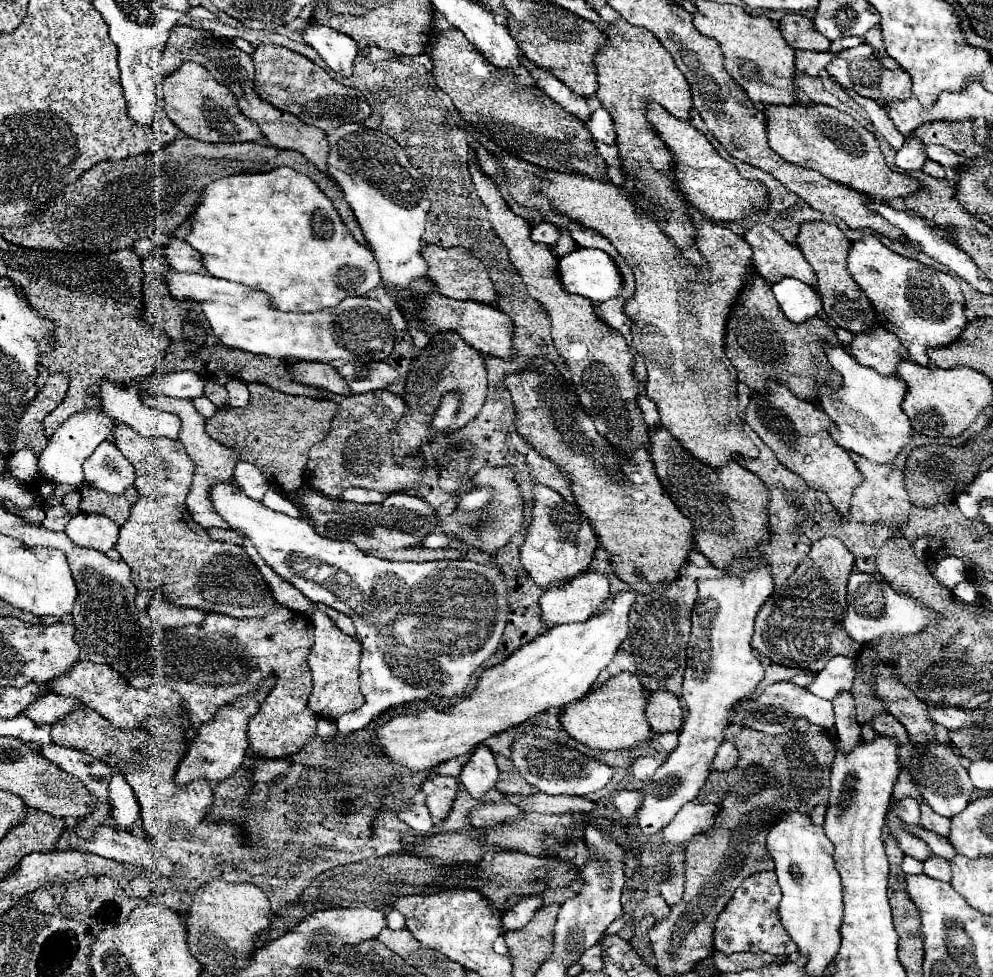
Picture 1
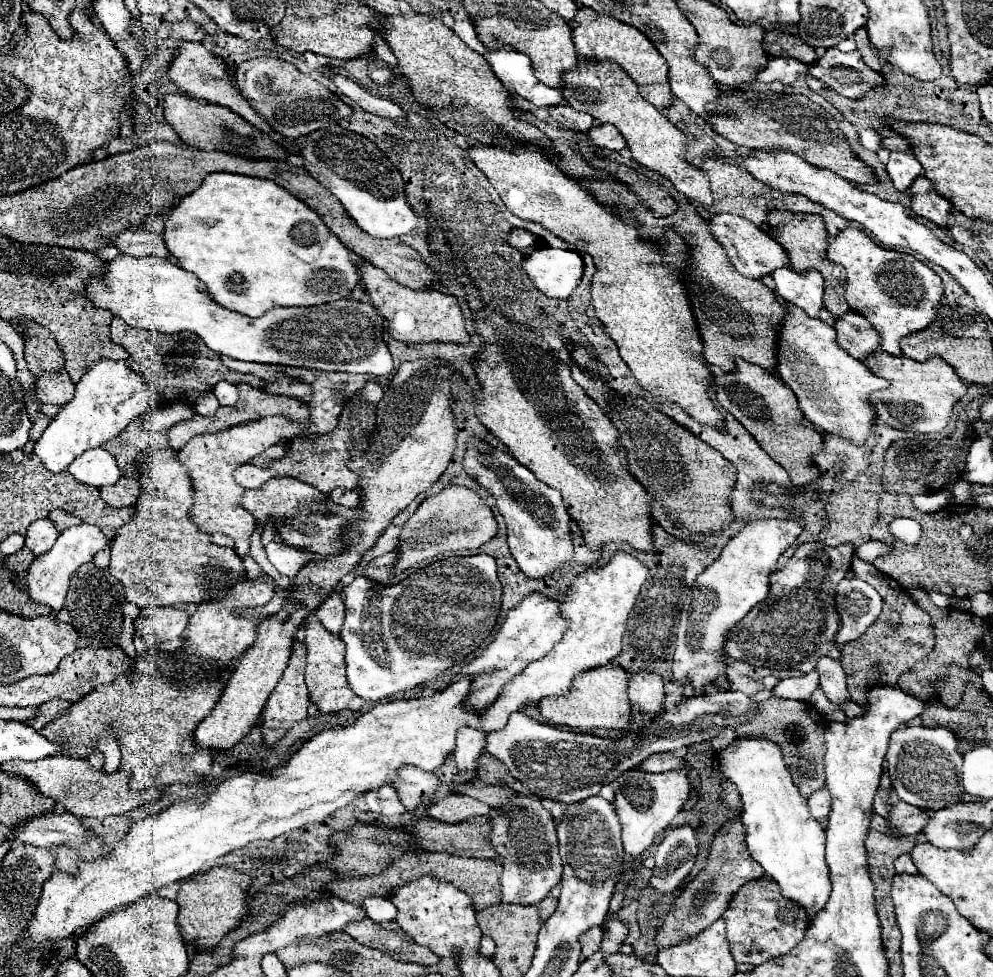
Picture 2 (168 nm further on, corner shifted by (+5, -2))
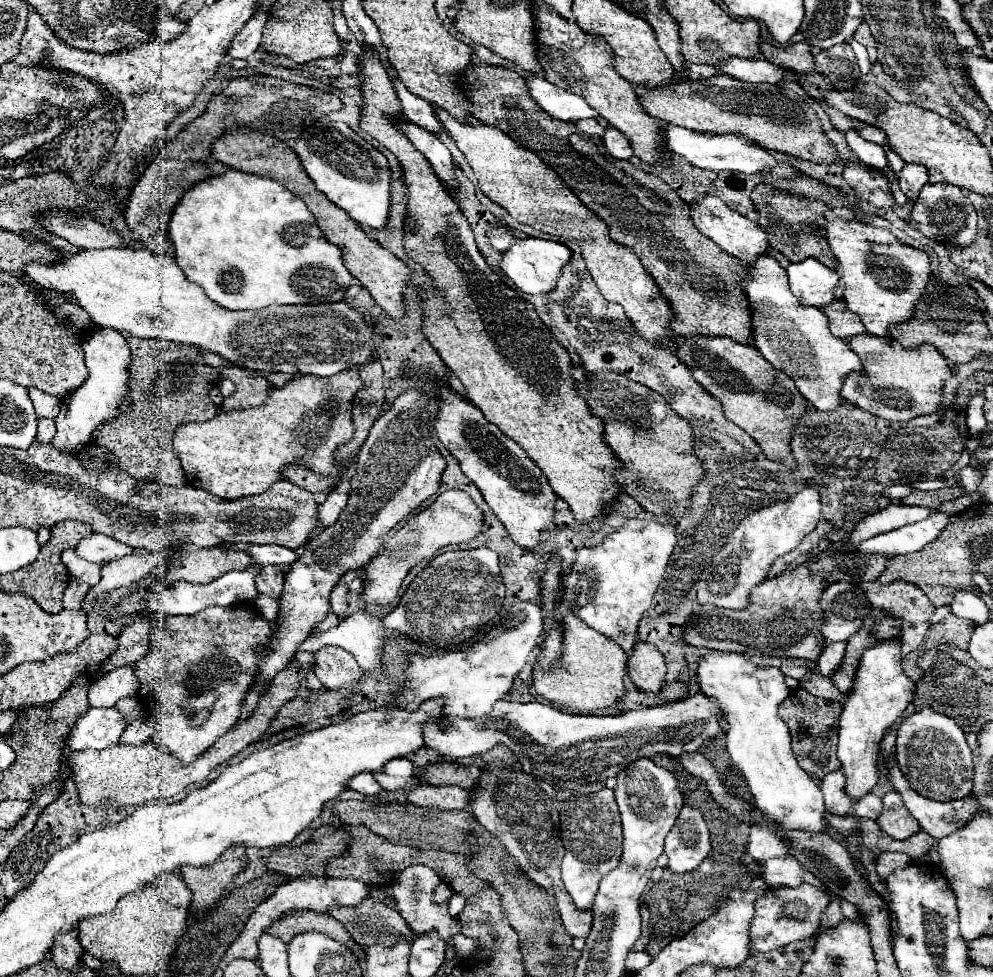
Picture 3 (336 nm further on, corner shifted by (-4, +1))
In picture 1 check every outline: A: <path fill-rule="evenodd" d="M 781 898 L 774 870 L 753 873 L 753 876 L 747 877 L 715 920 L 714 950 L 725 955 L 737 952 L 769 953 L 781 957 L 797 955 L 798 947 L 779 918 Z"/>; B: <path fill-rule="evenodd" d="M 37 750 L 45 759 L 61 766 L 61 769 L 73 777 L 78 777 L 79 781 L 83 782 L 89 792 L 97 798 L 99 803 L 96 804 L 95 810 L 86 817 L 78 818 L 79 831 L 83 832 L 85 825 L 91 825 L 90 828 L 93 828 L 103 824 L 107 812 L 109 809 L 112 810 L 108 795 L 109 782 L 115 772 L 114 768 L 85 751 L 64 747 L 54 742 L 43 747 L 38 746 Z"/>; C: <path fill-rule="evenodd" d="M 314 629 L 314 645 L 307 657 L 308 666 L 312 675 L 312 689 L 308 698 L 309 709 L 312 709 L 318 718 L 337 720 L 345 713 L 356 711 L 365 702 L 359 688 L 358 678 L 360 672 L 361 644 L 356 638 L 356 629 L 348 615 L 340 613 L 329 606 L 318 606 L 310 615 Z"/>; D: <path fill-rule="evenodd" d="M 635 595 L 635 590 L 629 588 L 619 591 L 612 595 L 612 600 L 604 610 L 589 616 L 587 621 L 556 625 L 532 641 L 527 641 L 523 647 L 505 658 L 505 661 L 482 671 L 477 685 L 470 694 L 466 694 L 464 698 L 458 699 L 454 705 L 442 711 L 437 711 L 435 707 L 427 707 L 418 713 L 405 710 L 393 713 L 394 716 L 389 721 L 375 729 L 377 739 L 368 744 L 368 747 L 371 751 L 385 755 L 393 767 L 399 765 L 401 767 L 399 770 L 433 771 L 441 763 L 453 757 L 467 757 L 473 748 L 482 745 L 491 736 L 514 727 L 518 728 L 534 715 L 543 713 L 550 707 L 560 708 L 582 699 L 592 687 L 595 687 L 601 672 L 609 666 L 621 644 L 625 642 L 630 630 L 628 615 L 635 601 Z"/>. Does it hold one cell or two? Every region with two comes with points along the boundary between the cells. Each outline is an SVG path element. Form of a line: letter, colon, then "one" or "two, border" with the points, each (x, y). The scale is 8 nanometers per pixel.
A: one
B: one
C: two, border (321, 606), (321, 609), (337, 626), (347, 634), (355, 636)
D: one

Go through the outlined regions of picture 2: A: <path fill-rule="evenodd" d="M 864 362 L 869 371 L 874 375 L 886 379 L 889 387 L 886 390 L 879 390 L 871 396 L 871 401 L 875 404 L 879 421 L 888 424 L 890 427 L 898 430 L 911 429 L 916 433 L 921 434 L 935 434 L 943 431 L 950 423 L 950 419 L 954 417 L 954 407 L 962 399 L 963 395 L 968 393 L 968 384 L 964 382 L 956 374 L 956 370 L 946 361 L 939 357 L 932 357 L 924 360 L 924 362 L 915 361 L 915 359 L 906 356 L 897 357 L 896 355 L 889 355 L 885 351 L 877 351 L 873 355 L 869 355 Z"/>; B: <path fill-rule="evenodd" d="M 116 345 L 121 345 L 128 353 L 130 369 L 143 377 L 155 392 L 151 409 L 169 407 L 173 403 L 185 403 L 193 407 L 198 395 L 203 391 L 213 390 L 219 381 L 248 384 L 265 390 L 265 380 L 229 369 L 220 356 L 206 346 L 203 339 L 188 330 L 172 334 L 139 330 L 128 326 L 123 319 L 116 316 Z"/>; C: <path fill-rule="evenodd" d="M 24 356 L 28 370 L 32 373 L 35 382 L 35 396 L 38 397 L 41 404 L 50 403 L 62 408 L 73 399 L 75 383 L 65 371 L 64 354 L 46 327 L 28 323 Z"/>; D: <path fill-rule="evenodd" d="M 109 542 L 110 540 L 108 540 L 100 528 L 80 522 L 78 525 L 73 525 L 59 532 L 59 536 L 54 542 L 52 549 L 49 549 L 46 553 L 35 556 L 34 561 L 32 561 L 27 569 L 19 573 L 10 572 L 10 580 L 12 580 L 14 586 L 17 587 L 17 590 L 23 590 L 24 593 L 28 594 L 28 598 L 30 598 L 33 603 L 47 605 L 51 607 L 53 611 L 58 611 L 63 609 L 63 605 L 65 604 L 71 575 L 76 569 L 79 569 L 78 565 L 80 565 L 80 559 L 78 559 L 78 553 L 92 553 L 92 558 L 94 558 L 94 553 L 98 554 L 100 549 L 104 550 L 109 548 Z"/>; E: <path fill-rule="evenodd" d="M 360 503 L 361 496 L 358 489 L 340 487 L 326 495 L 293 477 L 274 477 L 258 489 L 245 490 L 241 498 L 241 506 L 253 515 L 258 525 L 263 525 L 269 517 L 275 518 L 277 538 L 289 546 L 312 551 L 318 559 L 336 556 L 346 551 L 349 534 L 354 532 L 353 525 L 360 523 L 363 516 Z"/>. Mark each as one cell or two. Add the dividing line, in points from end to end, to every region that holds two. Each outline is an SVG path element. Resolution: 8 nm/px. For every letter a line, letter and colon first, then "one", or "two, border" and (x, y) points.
A: one
B: one
C: two, border (64, 370), (54, 373), (47, 372), (34, 381)
D: one
E: two, border (329, 495), (334, 502), (340, 505), (358, 507)

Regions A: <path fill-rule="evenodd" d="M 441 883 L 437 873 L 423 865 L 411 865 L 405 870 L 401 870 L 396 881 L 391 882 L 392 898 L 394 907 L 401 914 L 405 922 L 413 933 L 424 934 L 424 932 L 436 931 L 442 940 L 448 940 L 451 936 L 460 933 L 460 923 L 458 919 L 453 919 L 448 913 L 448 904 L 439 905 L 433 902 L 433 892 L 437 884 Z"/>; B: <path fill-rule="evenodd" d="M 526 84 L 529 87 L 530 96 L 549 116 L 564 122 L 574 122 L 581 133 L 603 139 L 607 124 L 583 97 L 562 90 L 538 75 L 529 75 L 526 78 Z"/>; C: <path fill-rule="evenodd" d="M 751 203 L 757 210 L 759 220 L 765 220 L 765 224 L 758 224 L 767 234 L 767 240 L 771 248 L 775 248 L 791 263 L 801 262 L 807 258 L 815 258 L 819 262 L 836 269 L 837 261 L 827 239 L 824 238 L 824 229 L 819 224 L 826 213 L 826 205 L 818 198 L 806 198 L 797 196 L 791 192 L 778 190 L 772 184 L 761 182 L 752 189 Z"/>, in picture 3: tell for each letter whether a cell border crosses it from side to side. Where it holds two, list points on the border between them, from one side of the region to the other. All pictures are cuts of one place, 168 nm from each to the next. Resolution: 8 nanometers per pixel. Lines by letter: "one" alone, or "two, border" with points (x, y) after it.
A: one
B: two, border (574, 122), (583, 118), (593, 118), (602, 122)
C: one

